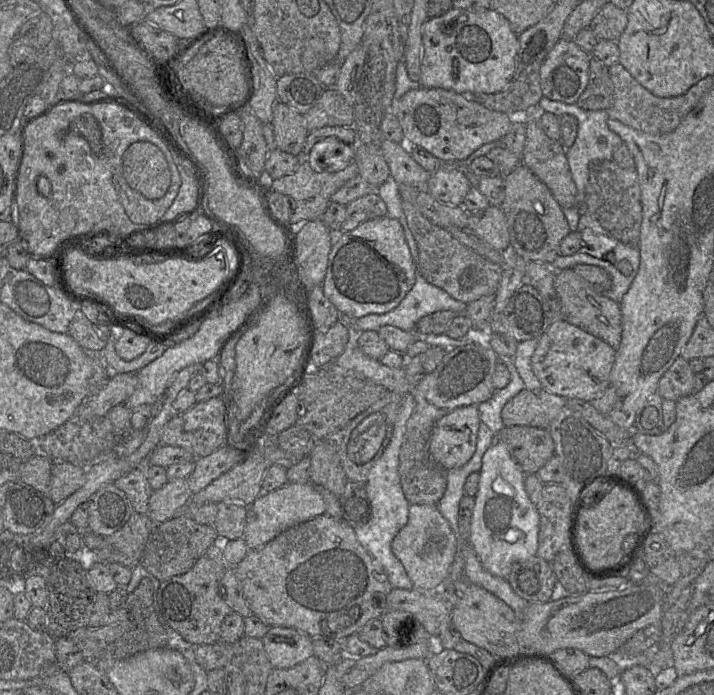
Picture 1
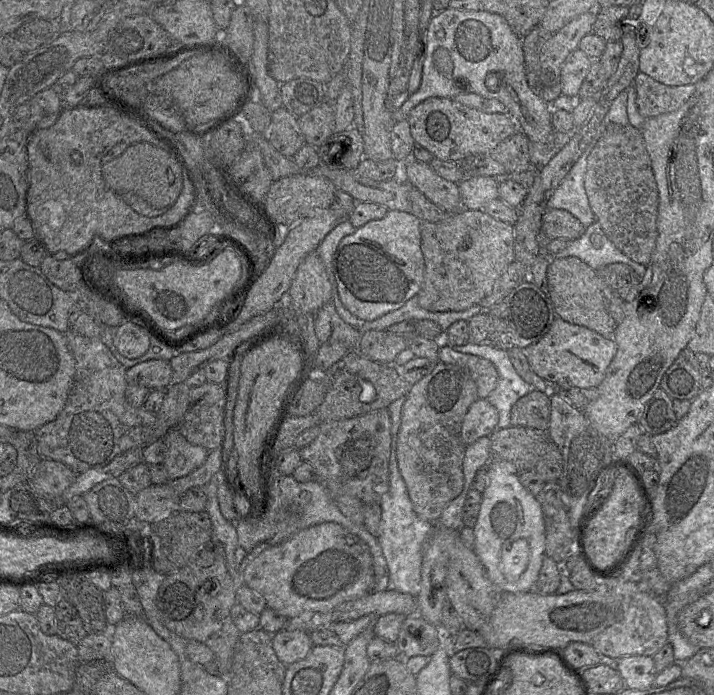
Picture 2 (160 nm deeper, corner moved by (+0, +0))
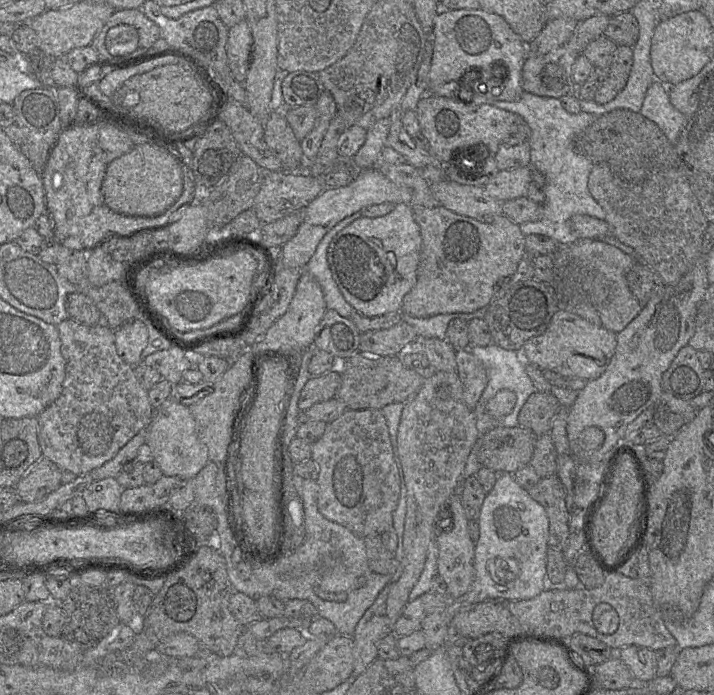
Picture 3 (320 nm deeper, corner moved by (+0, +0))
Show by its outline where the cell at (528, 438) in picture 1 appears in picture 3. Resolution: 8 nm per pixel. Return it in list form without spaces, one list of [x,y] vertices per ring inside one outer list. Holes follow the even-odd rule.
[[[500,425],[480,435],[473,450],[482,467],[515,473],[529,465],[538,436],[520,425]]]

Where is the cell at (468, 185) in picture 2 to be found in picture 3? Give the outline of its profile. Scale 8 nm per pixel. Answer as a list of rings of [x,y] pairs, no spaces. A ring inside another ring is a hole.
[[[526,166],[498,171],[484,186],[484,189],[491,197],[505,202],[523,196],[526,197],[531,182],[532,169],[530,166]]]

